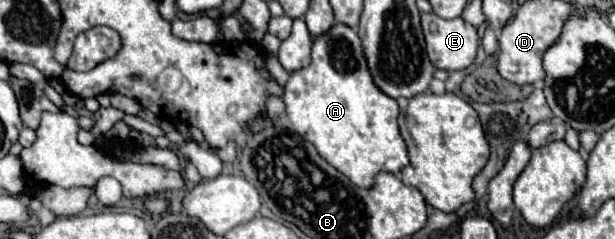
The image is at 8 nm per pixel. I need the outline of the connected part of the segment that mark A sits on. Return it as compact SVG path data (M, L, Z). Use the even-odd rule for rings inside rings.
M335 24L315 40L311 64L289 76L283 102L295 132L307 138L307 142L311 142L331 166L355 182L355 186L371 188L375 174L399 174L409 166L407 146L397 128L399 106L373 84L361 40L353 28Z

